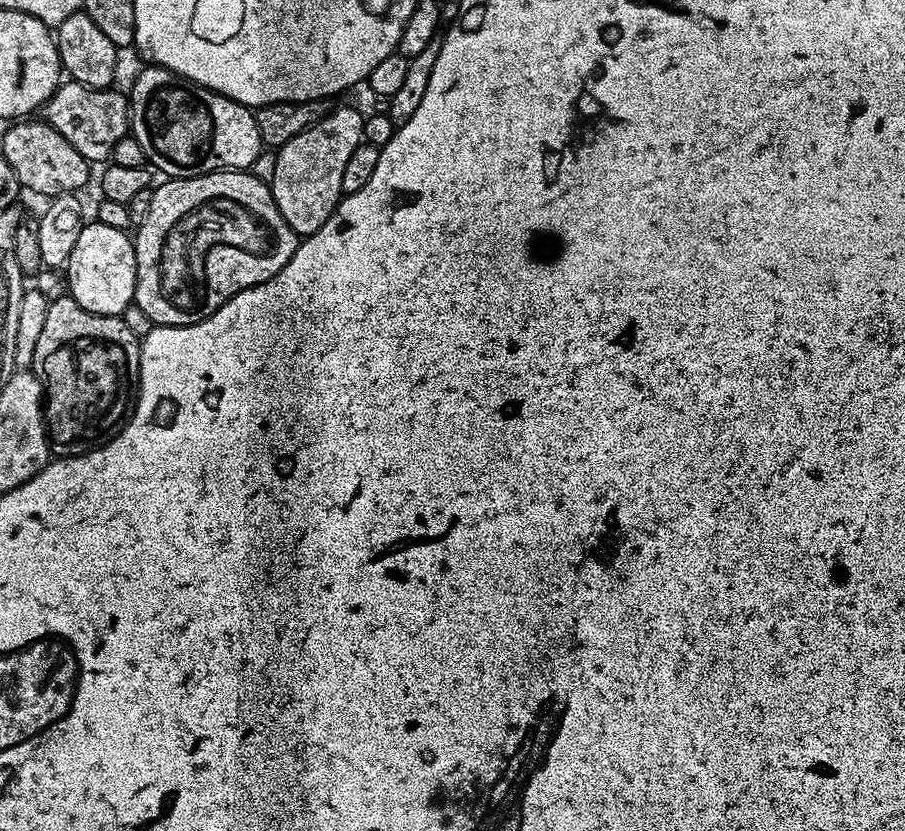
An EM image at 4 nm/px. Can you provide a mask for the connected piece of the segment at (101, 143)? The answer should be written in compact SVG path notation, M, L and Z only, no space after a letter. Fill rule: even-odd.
M75 82L61 83L44 105L43 119L54 130L58 130L58 134L62 134L62 138L66 138L66 142L70 142L70 146L74 146L74 150L78 150L84 160L107 161L112 155L112 147L130 132L129 97L116 91L87 88L85 84Z

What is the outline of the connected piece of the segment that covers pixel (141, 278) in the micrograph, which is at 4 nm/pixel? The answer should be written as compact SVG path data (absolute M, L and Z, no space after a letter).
M251 171L207 172L204 176L191 176L185 180L168 178L163 182L165 184L158 185L159 183L157 183L155 185L150 210L146 210L146 218L135 229L136 236L134 232L136 246L136 298L134 303L152 319L153 325L181 328L187 324L202 322L210 314L217 312L234 294L274 278L274 274L278 274L278 270L282 270L282 266L286 266L286 262L290 262L290 258L295 254L298 243L296 231L288 225L286 218L282 218L282 214L272 197L271 187L252 175Z

